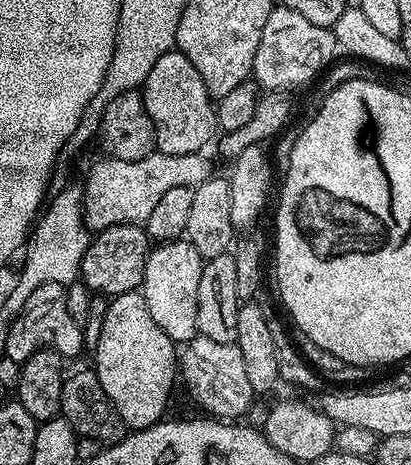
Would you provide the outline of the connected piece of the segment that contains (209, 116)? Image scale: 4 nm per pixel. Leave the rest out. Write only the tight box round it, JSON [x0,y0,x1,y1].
[141,49,217,155]

